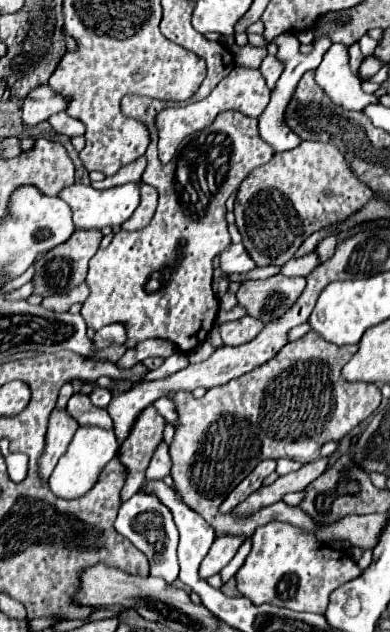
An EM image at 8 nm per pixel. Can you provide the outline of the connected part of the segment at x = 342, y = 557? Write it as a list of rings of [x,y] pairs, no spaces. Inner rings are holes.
[[[273,521],[257,527],[251,535],[251,553],[245,565],[235,575],[237,589],[249,597],[253,603],[273,603],[291,611],[325,613],[329,605],[329,595],[351,579],[357,579],[363,569],[357,567],[353,557],[345,551],[329,549],[321,543],[313,531],[293,527],[291,523]],[[287,575],[297,577],[297,585],[291,585]],[[287,581],[287,583],[285,583]]]

